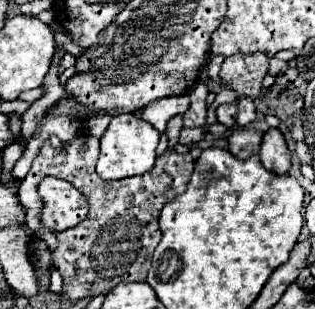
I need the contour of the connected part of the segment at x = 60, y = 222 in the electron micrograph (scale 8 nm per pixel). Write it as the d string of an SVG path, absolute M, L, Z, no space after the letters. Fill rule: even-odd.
M45 178L39 184L39 196L43 198L43 224L51 230L73 228L87 216L89 206L85 196L69 182Z

